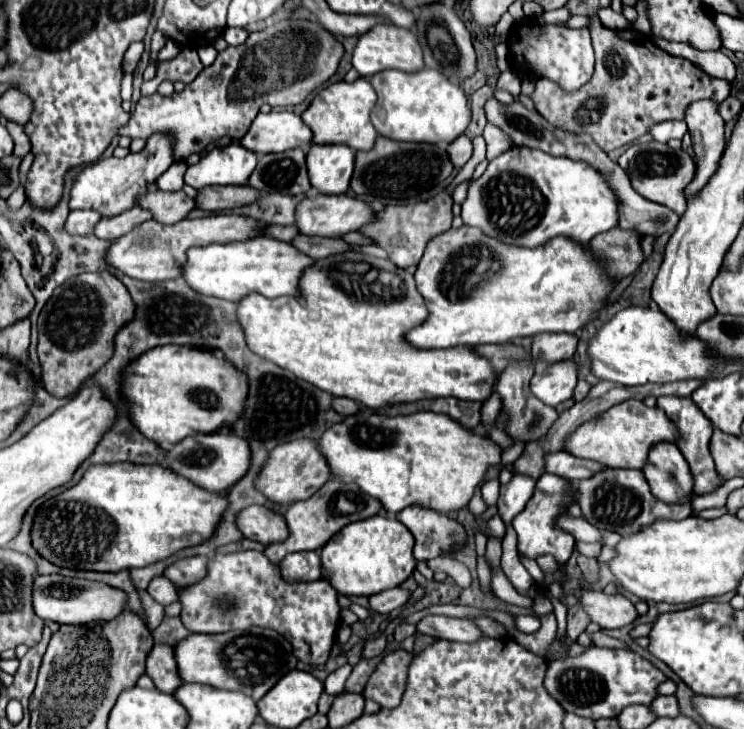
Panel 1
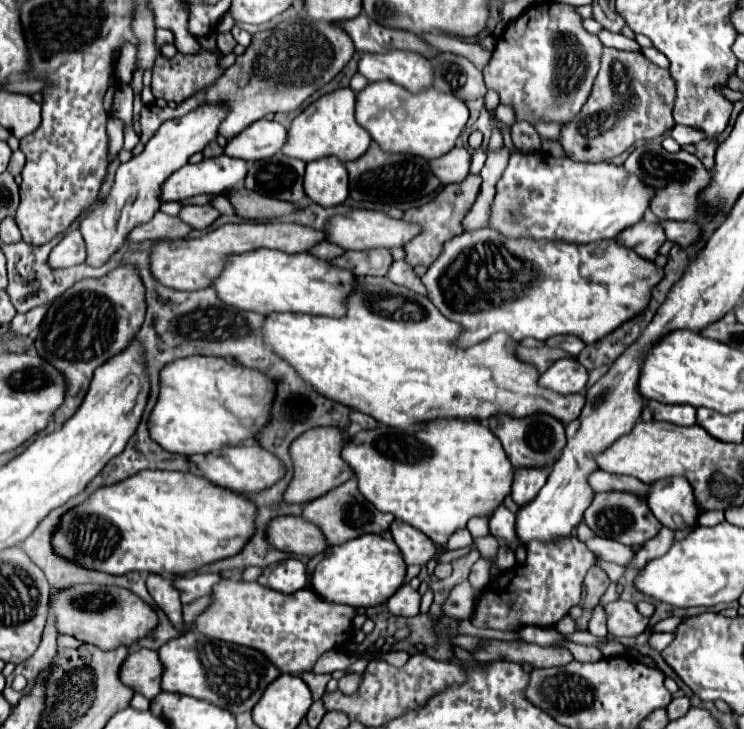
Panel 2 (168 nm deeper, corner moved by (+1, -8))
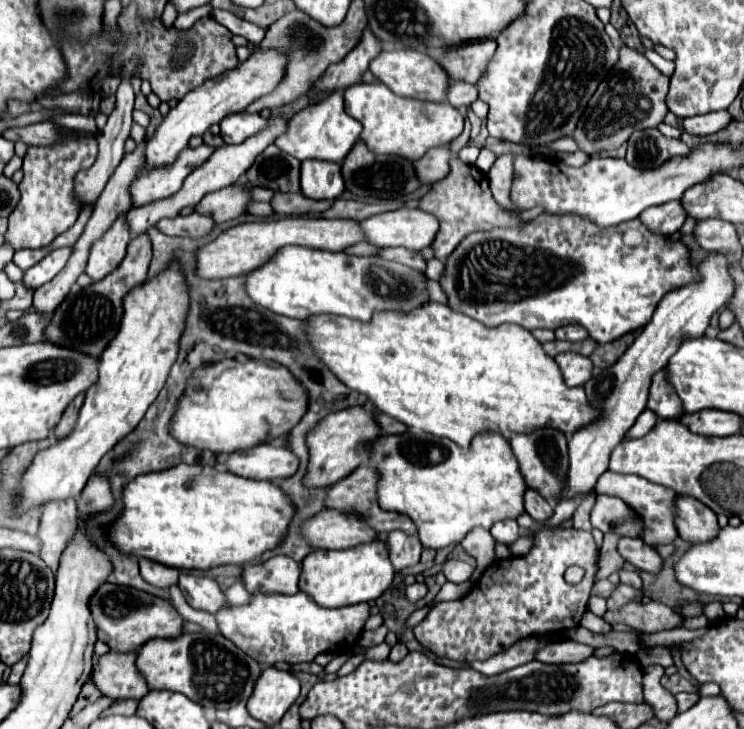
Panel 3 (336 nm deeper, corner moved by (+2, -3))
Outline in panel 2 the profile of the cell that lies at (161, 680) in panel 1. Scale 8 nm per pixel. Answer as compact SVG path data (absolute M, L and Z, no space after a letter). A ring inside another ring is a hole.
M138 649L130 653L132 655L128 655L124 665L120 667L120 679L124 685L132 687L134 691L142 693L152 701L162 691L162 661L158 653L152 649Z

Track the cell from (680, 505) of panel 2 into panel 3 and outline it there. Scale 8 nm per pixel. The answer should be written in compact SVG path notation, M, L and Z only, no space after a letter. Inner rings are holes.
M689 496L677 498L675 526L679 530L679 536L689 544L715 538L715 530L719 530L717 514Z

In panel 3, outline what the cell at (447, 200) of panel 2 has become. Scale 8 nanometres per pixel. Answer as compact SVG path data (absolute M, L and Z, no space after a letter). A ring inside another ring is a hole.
M451 158L449 174L431 186L431 190L423 196L419 208L435 214L439 220L439 232L437 232L431 248L435 252L435 258L439 258L441 262L445 262L447 256L451 254L451 250L455 250L455 246L459 246L459 242L471 232L491 230L491 228L519 228L519 226L527 224L527 220L521 220L517 216L511 216L505 210L501 210L499 204L495 202L495 198L491 196L487 174L483 174L475 166L461 162L459 158Z

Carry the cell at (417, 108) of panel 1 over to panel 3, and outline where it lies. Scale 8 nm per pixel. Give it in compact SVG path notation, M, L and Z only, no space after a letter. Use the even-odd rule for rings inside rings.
M357 84L343 92L345 112L361 122L361 140L373 154L393 154L407 160L419 160L429 148L447 146L463 132L463 114L449 102L423 102L403 98L385 84Z

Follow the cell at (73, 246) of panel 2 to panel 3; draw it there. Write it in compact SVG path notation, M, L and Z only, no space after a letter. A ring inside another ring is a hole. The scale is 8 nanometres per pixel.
M57 248L49 256L45 256L39 264L29 268L23 276L23 284L29 286L29 290L37 290L39 286L51 282L67 264L71 256L71 248Z

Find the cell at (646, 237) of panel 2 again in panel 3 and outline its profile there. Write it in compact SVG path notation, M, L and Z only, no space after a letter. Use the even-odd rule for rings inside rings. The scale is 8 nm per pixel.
M673 200L673 202L667 202L663 206L653 206L653 208L645 210L639 218L649 230L669 236L683 226L687 212L683 210L681 200Z

